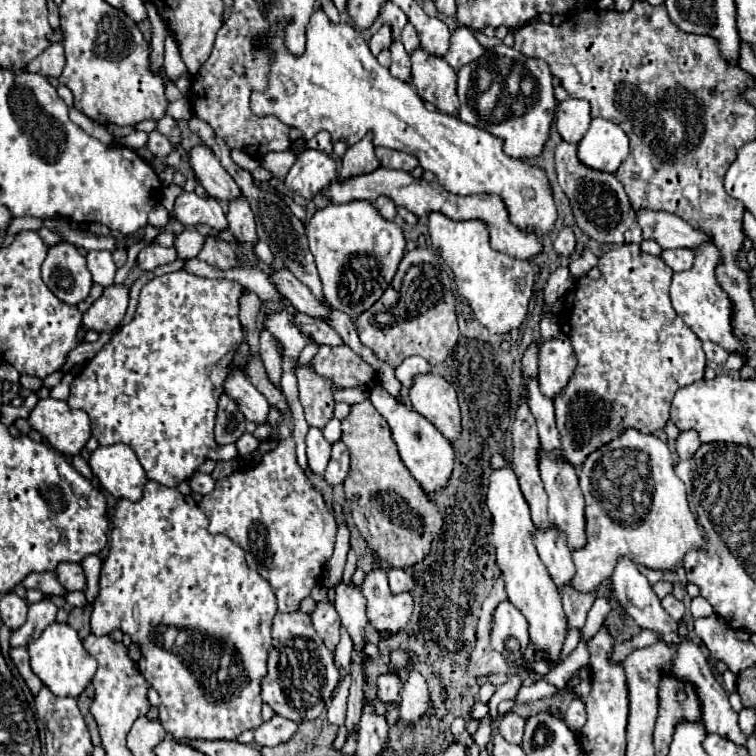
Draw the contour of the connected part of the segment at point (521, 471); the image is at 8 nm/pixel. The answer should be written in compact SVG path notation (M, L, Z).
M521 398L517 418L513 424L513 456L511 462L515 464L515 472L519 478L521 492L531 508L531 518L535 528L543 530L549 528L547 518L547 494L543 490L543 482L537 470L537 448L539 448L539 434L535 428L535 418L531 416L525 400Z

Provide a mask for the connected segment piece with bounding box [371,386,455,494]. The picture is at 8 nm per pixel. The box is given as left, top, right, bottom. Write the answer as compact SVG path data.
M375 386L371 390L371 402L375 404L377 412L387 420L387 424L391 428L391 434L393 434L393 440L397 444L397 450L401 454L401 460L405 462L405 466L409 468L413 478L421 484L421 488L427 494L433 494L435 490L443 488L447 484L447 480L449 480L451 470L453 470L455 454L453 454L451 442L427 418L423 418L413 408L407 408L405 404L401 404L385 388Z

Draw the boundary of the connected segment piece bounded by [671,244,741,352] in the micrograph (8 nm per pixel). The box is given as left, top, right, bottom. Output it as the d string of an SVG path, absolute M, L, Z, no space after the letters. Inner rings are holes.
M699 244L695 252L695 262L689 272L677 274L677 280L671 282L671 302L683 322L701 338L711 340L723 346L727 352L739 352L741 342L731 334L731 300L717 286L715 266L719 262L719 250L713 244Z

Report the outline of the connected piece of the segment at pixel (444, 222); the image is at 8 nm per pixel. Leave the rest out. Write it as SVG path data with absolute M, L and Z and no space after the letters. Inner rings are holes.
M433 212L427 216L427 226L433 248L453 270L457 290L469 302L475 318L485 324L489 332L497 334L519 328L527 318L527 304L535 284L535 270L531 264L527 260L497 260L499 252L491 248L487 224L481 220L455 222Z

